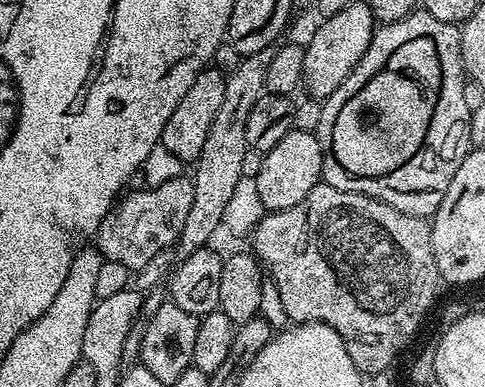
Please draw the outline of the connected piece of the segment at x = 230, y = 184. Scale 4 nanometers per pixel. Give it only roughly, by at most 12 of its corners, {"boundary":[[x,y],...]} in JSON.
{"boundary":[[276,48],[244,56],[191,178],[182,260],[222,226],[243,177],[246,125]]}

